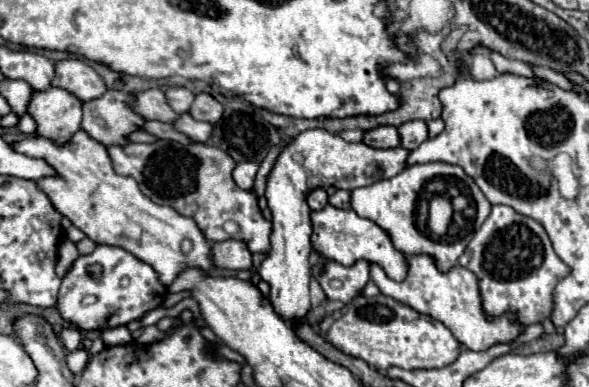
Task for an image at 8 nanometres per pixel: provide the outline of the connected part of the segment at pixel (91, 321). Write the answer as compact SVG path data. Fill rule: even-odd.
M100 244L92 254L80 256L64 276L58 308L64 322L80 330L106 330L140 320L150 310L158 308L166 294L166 286L160 282L158 272L150 264L138 260L122 248Z

